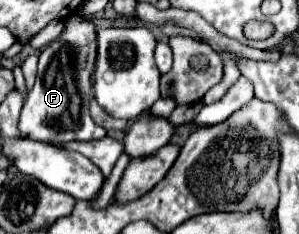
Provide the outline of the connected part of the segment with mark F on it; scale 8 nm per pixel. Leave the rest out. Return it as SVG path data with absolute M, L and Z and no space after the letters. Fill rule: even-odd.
M72 17L66 23L66 31L60 39L50 43L40 53L38 77L28 93L18 131L24 139L44 141L44 143L70 143L70 141L92 141L106 135L106 129L96 125L88 111L90 99L90 71L96 59L96 31L86 19Z

